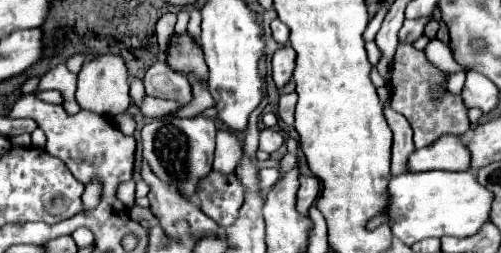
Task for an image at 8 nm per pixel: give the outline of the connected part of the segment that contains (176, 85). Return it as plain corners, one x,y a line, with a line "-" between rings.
156,61
144,77
144,87
146,95
150,97
160,97
160,99
176,99
182,105
190,103
192,99
192,89
190,83
184,75
168,67
164,61

